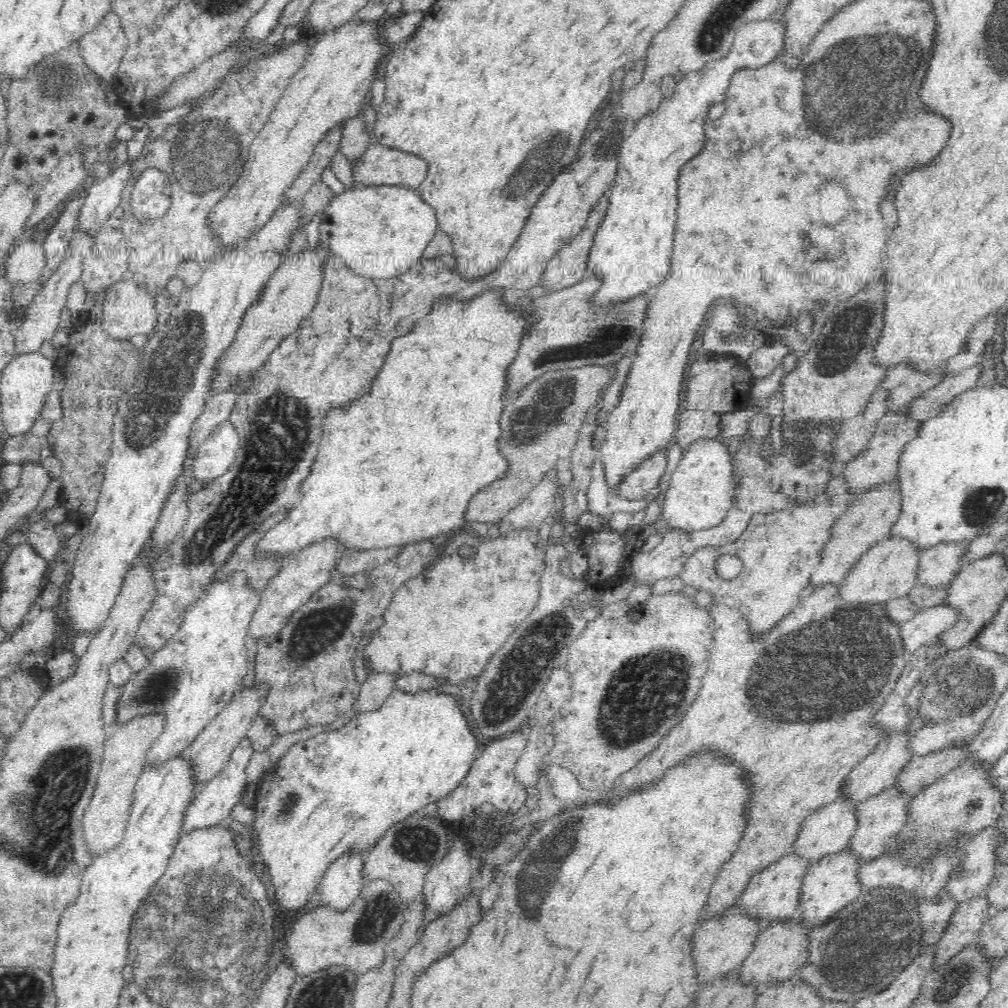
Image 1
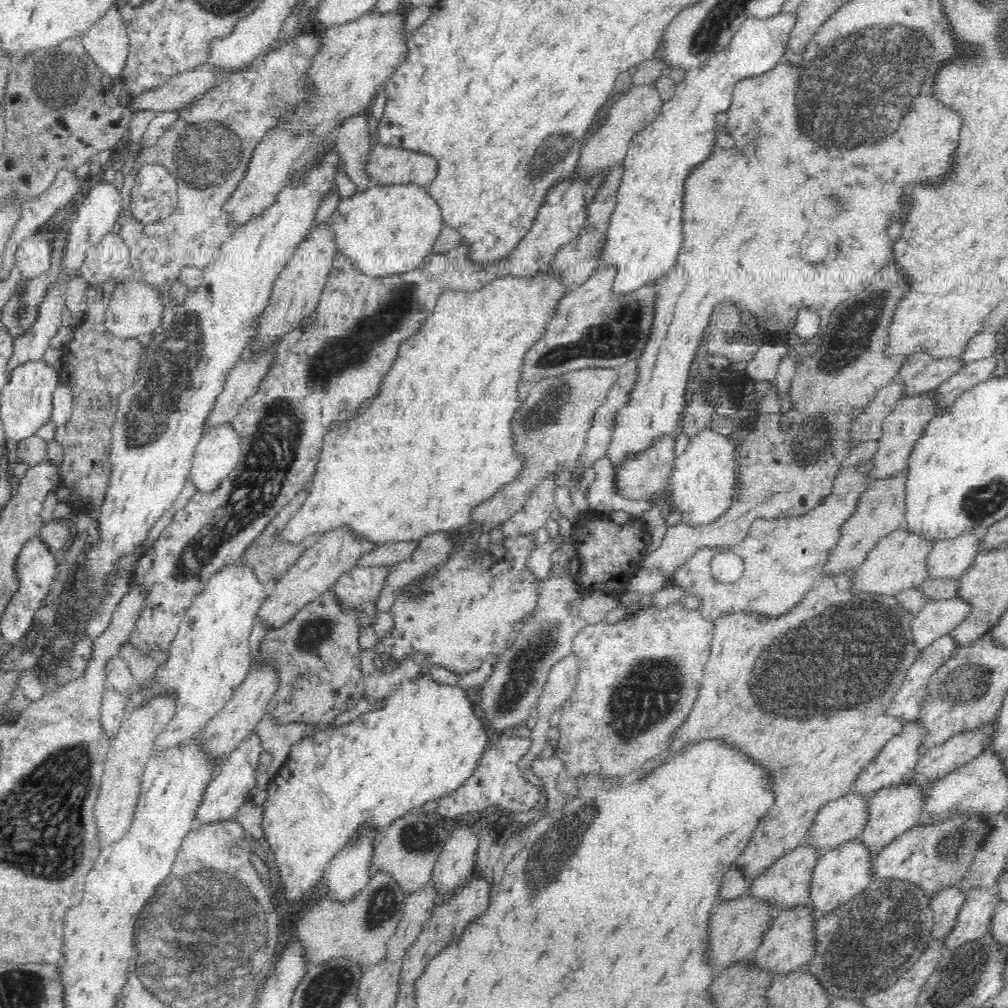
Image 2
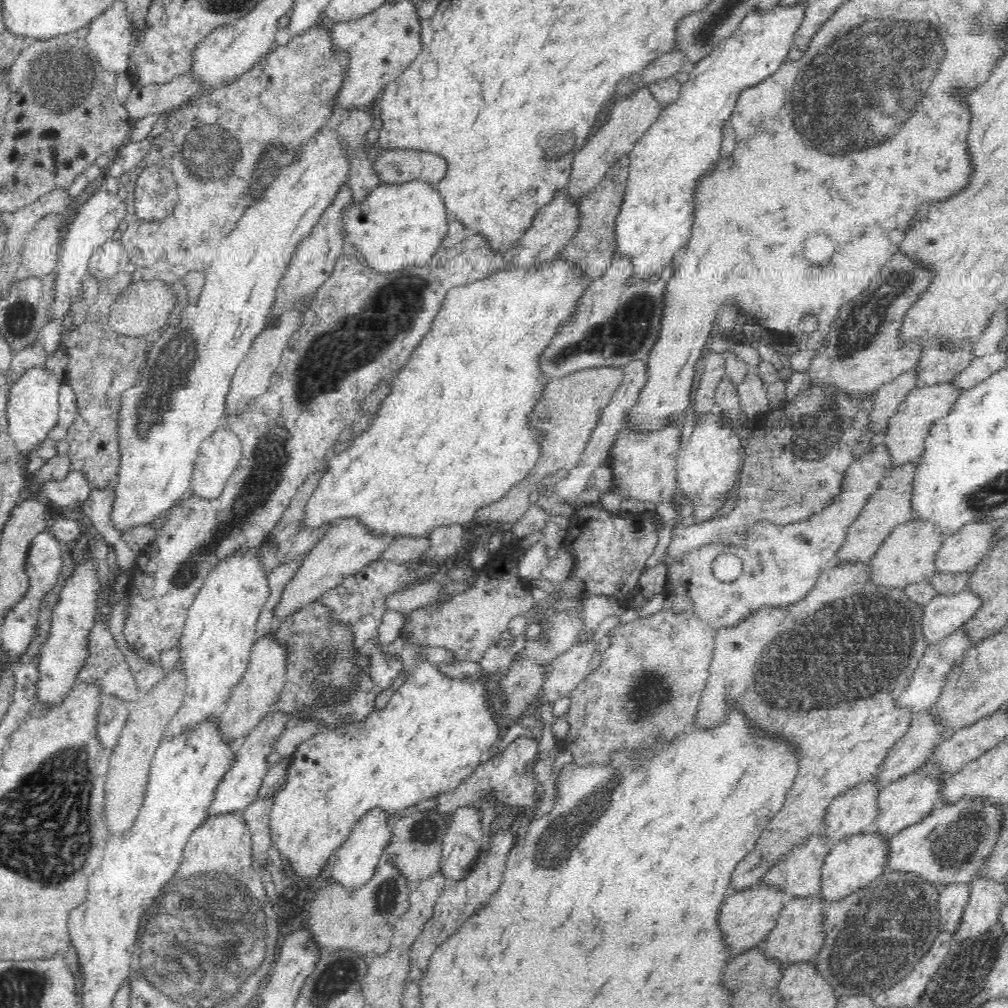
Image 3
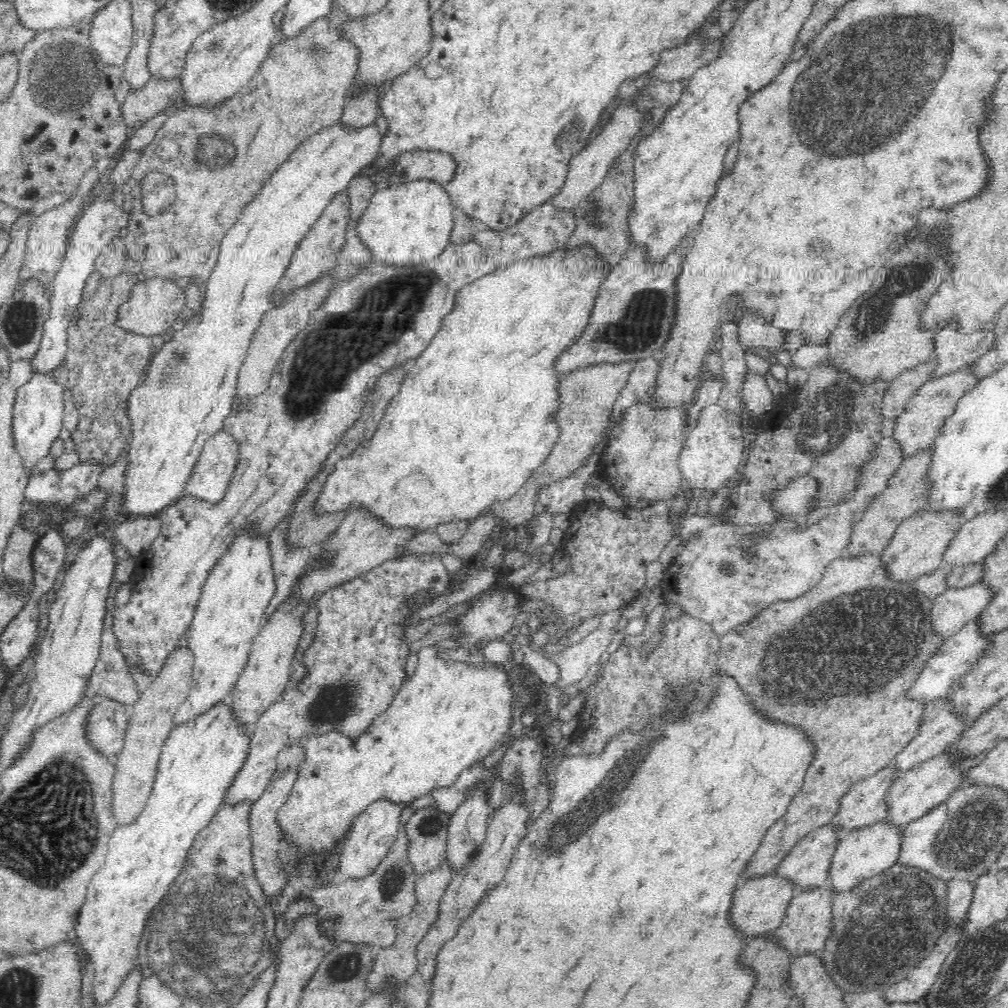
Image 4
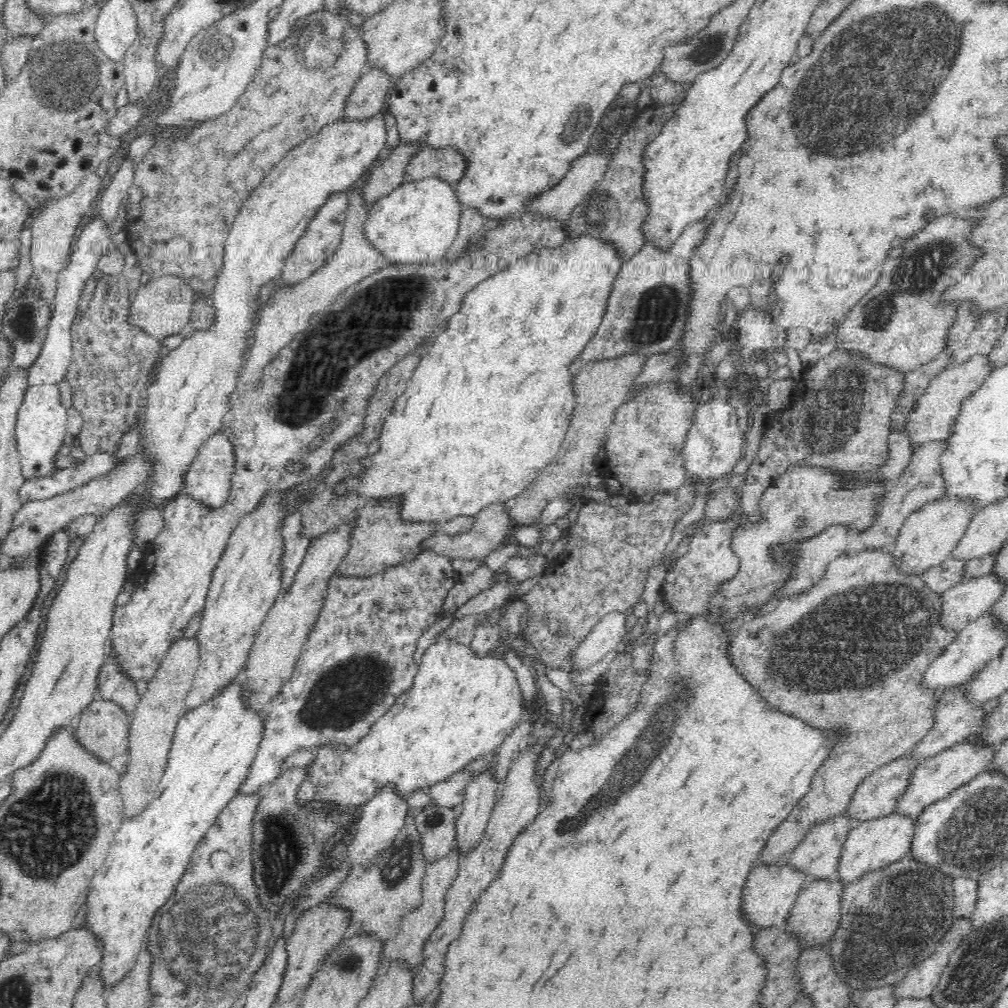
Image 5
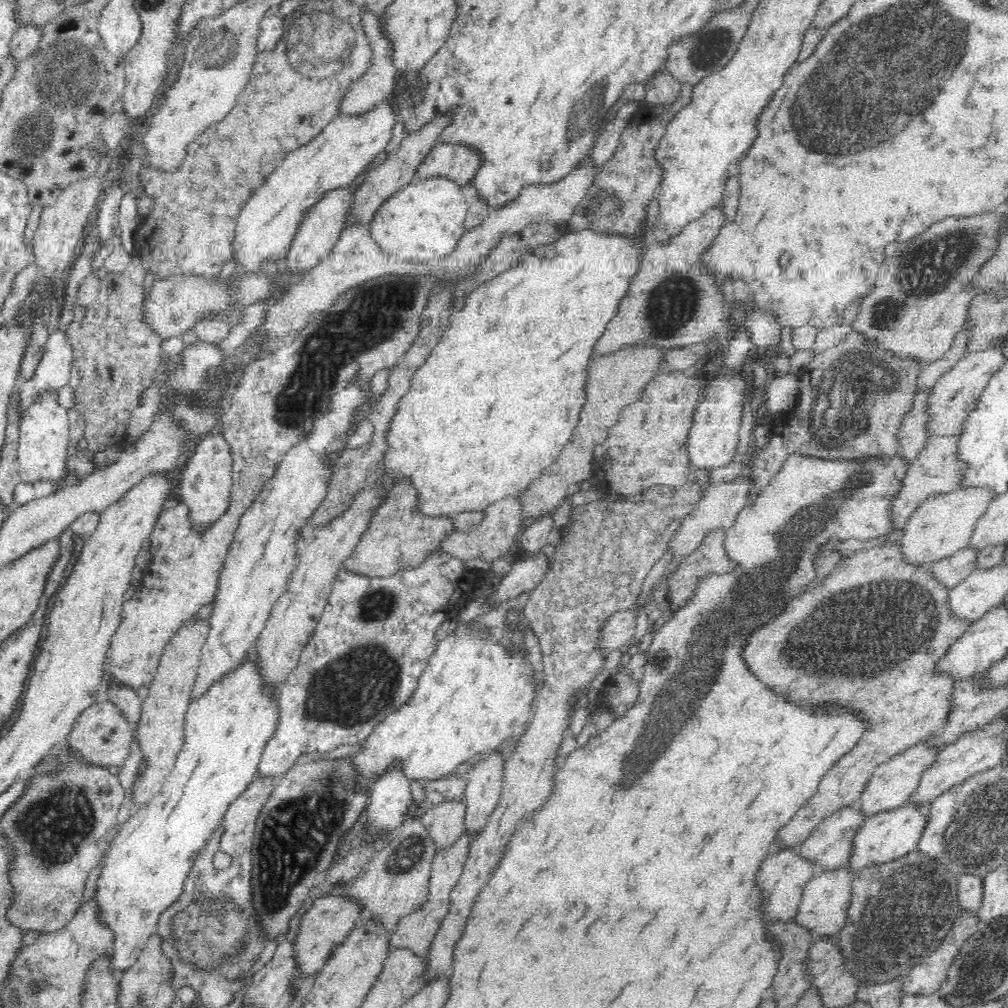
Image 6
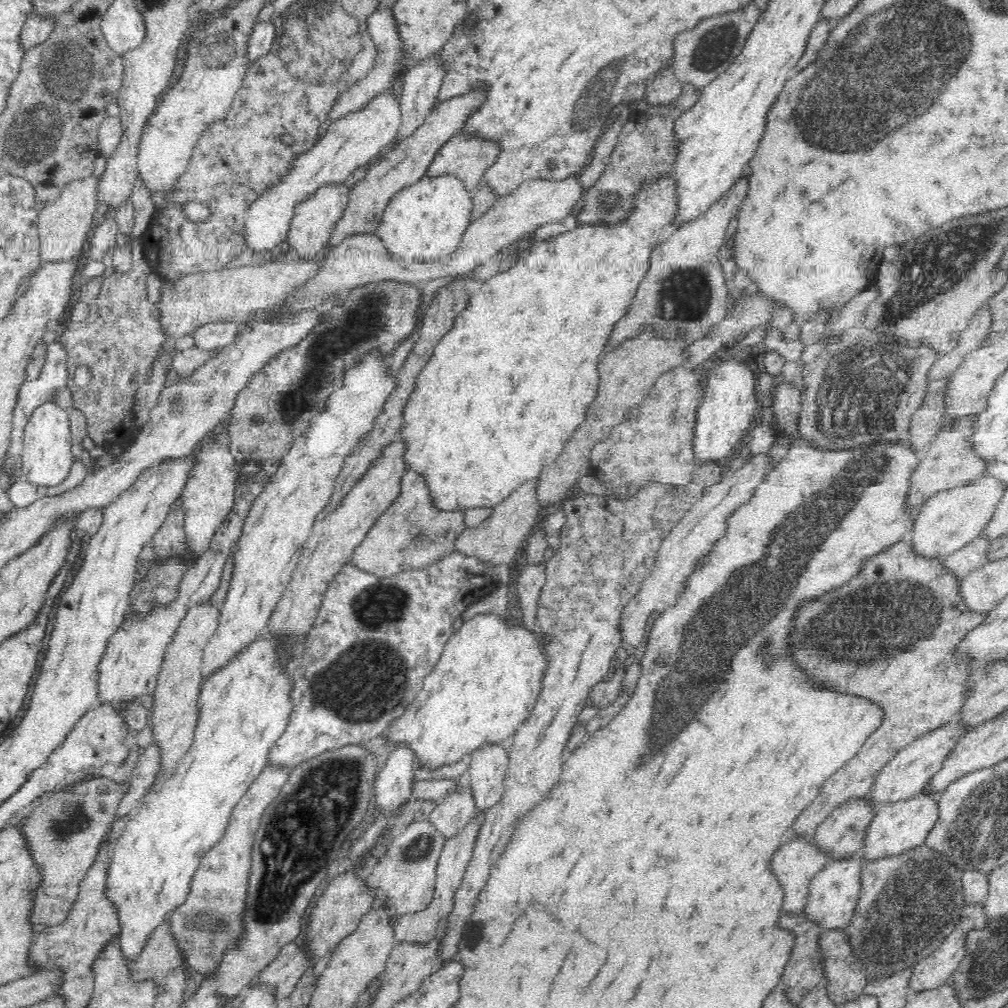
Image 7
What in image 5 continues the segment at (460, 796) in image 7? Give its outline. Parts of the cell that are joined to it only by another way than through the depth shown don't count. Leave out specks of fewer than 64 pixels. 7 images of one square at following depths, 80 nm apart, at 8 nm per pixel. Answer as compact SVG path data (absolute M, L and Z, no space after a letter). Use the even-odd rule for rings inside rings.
M431 803L413 813L413 825L420 837L421 861L426 866L438 862L454 848L454 819L458 809Z

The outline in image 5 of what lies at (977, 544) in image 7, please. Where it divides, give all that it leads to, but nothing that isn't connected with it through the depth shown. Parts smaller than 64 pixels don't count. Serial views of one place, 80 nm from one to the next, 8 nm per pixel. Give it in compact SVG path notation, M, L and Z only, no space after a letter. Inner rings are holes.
M949 556L940 565L924 571L920 579L929 590L940 595L955 584L962 582L961 574L963 573L963 568L964 560L956 560Z

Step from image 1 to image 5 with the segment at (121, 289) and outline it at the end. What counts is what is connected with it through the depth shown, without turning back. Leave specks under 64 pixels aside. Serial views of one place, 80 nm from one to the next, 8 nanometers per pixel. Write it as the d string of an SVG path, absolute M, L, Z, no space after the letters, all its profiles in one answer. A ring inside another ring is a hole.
M166 275L150 278L144 286L137 287L134 300L128 304L125 322L152 338L162 340L169 335L179 334L188 324L194 300L196 292L183 281L182 277Z

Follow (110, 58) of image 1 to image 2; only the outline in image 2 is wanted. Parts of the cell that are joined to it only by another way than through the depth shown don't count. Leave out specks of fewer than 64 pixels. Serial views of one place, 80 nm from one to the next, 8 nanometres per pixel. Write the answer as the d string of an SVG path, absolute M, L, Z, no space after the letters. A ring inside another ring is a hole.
M113 5L93 28L82 37L86 54L96 69L113 79L124 68L129 51L129 38L121 14Z

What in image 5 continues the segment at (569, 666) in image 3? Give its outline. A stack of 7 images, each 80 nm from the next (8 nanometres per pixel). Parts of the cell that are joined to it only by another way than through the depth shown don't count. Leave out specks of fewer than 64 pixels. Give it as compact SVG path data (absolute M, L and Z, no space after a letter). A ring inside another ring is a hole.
M620 611L605 614L578 642L569 650L569 674L574 680L579 673L598 664L610 650L614 650L624 636L625 616Z

